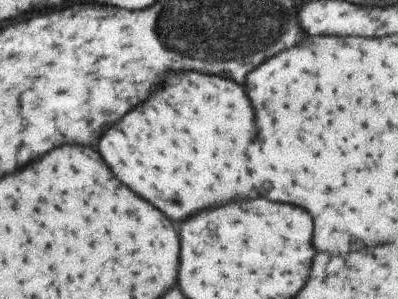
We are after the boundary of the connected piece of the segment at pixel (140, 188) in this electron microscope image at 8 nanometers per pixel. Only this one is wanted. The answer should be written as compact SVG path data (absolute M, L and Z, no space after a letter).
M182 72L167 76L165 84L147 102L107 130L99 140L99 152L121 182L131 186L141 198L155 204L165 216L181 222L199 210L229 204L231 200L249 200L259 196L249 180L251 172L245 164L249 160L247 150L253 146L255 138L255 112L243 86L219 76Z

